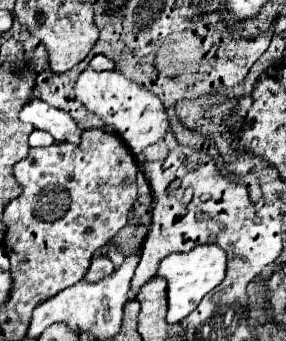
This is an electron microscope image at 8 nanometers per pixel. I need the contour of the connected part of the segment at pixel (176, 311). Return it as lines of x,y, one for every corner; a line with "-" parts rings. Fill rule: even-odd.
199,245
187,253
171,253
159,263
155,275
167,281
167,301
169,301
167,321
179,323
199,305
199,301
211,289
215,289
223,281
223,277
225,277
225,251
219,249
217,245

